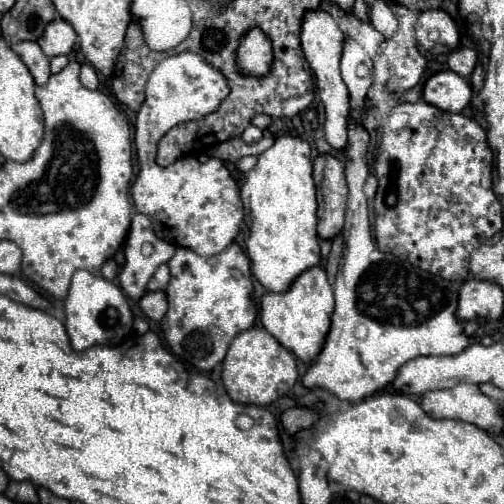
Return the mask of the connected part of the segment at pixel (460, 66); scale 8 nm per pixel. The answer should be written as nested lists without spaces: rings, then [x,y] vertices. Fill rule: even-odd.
[[[461,47],[449,55],[449,69],[461,77],[469,77],[477,65],[477,51],[469,47]]]

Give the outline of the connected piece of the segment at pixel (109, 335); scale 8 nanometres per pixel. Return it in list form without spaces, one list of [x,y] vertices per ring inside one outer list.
[[[79,269],[73,275],[71,289],[65,299],[65,315],[67,315],[65,321],[67,335],[75,351],[85,351],[87,347],[103,343],[107,345],[121,343],[131,333],[131,323],[133,323],[133,313],[123,291],[115,283],[103,279],[101,275],[93,275],[85,269]]]

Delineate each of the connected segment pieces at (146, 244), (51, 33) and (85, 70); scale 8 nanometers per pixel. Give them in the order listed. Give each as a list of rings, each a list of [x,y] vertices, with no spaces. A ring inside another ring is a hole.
[[[135,213],[125,243],[127,261],[119,271],[119,283],[127,297],[139,301],[145,295],[145,287],[155,269],[161,263],[167,263],[173,253],[175,247],[171,243],[155,237],[151,229],[151,219],[147,219],[147,215]]]
[[[57,17],[45,27],[45,33],[41,35],[37,43],[47,57],[68,55],[75,45],[75,37],[77,37],[75,29],[65,19]]]
[[[81,65],[81,83],[87,87],[87,89],[95,89],[99,79],[97,79],[97,71],[91,67],[91,65]]]

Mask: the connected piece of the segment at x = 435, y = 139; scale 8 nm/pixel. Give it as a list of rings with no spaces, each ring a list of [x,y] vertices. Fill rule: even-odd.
[[[425,101],[397,105],[381,131],[381,145],[375,159],[379,189],[373,209],[379,251],[393,253],[453,283],[463,283],[469,273],[471,251],[503,227],[503,207],[493,193],[493,163],[494,154],[487,145],[487,133],[475,119],[441,111]]]

